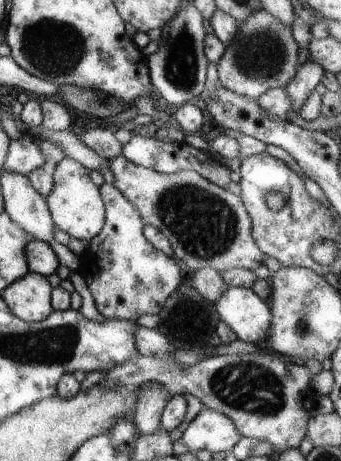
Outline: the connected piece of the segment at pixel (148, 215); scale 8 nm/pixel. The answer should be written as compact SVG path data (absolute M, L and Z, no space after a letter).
M39 125L35 128L35 132L37 133L33 136L56 142L62 148L62 151L66 152L67 157L76 160L91 172L93 170L100 172L103 166L107 166L115 177L114 185L139 209L144 223L155 225L159 230L162 230L162 233L170 240L175 258L183 260L191 270L197 272L202 268L211 267L220 273L232 268L244 268L253 271L264 264L266 254L262 251L262 248L259 248L252 235L252 220L249 218L247 209L238 194L230 193L209 182L195 171L179 170L176 173L160 173L155 169L133 164L122 154L109 161L87 148L87 145L82 143L77 135L68 130L50 131Z

